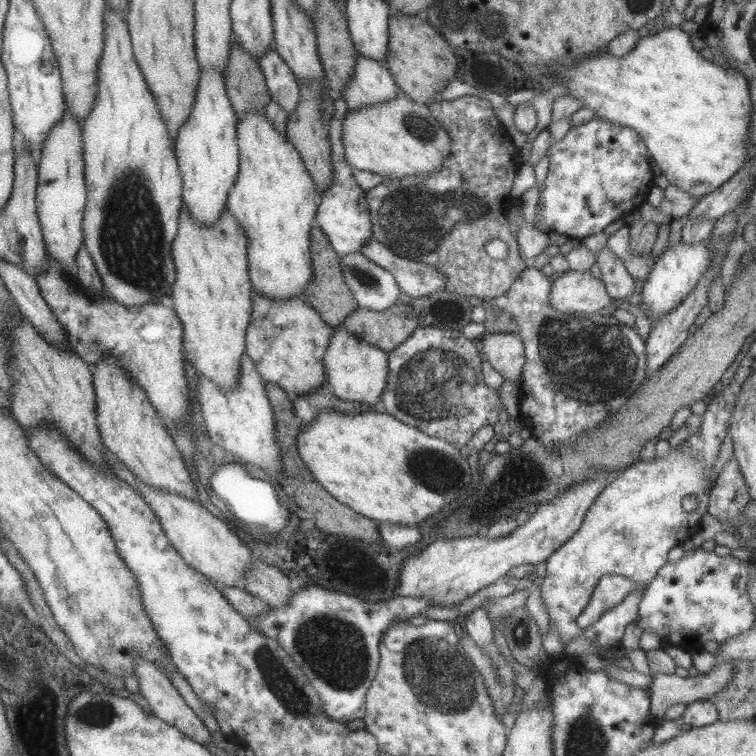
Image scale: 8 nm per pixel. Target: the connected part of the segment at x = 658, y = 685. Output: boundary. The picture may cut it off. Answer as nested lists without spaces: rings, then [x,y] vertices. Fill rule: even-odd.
[[[721,661],[706,674],[679,678],[675,674],[657,673],[649,685],[649,713],[657,722],[673,704],[687,705],[695,700],[706,700],[711,694],[725,688],[732,678],[733,661]]]

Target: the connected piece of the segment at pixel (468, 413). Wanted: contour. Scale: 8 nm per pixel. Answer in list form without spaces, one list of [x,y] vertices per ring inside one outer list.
[[[433,326],[415,328],[409,338],[387,353],[387,378],[380,395],[381,412],[461,449],[479,428],[495,425],[503,409],[497,390],[487,388],[482,381],[479,351],[477,342],[465,340],[457,330],[440,330]]]

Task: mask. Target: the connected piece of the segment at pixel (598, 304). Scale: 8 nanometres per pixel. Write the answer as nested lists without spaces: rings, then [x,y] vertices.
[[[589,270],[564,272],[563,276],[559,276],[553,280],[551,290],[549,290],[549,305],[559,312],[585,312],[603,313],[611,310],[611,297],[607,294],[602,281],[595,279]]]

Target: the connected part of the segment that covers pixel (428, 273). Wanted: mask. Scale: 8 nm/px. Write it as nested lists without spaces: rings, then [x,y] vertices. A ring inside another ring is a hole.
[[[373,236],[361,246],[359,252],[391,273],[399,290],[411,298],[428,296],[437,290],[444,290],[445,275],[441,271],[422,262],[407,260],[405,257],[393,254]]]

